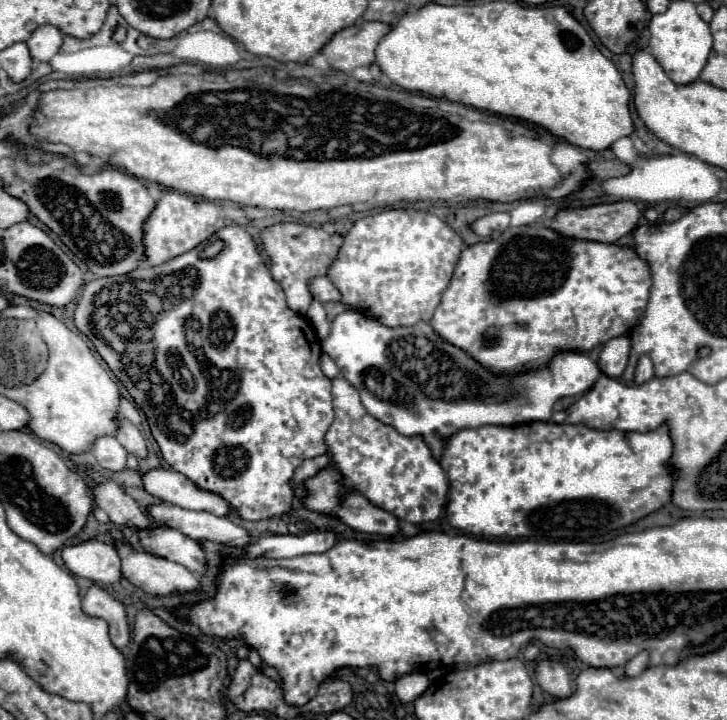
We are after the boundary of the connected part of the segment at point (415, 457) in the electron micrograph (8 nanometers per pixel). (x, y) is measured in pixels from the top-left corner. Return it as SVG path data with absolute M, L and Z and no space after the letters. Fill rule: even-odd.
M335 377L333 379L333 407L335 407L335 421L325 435L327 453L315 459L307 459L293 477L295 495L305 495L301 487L303 479L317 473L317 469L325 467L329 457L337 463L337 469L345 475L345 485L355 485L365 497L375 503L377 507L393 513L397 519L405 519L411 523L435 521L445 503L447 503L447 477L441 465L433 459L429 447L421 437L403 437L393 427L381 423L379 419L371 417L359 401L359 393L347 379Z

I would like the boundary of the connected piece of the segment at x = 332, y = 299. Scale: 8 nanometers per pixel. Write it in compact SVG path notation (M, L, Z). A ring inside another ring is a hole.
M315 277L309 281L309 291L313 293L313 297L321 303L337 303L341 301L341 295L337 291L337 287L331 283L329 277Z

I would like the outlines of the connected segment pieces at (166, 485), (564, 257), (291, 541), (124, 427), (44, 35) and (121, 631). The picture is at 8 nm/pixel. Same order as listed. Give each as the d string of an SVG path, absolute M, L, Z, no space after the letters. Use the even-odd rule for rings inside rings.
M149 469L141 475L143 489L149 491L153 497L195 511L209 511L213 515L227 515L229 505L219 495L201 491L193 481L173 469Z
M545 225L509 227L507 231L503 231L499 237L495 237L491 241L479 241L475 245L465 245L463 247L463 251L459 255L459 261L455 265L453 277L449 281L449 287L445 289L445 293L441 297L441 303L437 305L437 309L433 313L431 325L445 341L461 347L475 361L489 367L491 371L495 371L495 373L517 373L517 371L527 371L527 369L545 365L559 351L591 351L599 343L605 343L605 341L609 341L613 337L619 337L619 335L627 335L631 331L631 327L635 327L637 321L641 319L641 315L645 313L645 305L647 305L647 299L649 299L649 287L651 287L651 277L649 277L647 263L643 259L639 259L633 249L623 249L623 247L617 247L617 245L605 245L605 243L595 243L595 241L581 241L581 239L561 237L559 233L555 233L553 229L549 229Z
M305 531L301 535L269 535L261 537L255 545L249 545L245 553L249 557L299 557L309 553L325 553L337 543L337 535L333 531Z
M117 413L117 423L119 423L119 431L115 433L115 439L131 453L135 453L137 457L145 457L147 449L145 449L145 441L143 435L139 433L137 427L133 427L121 413Z
M41 25L35 29L31 39L27 41L27 47L31 51L31 57L37 61L49 61L55 53L59 53L63 41L63 33L53 25Z
M91 587L87 595L83 597L83 611L91 617L99 617L109 623L109 635L111 643L117 649L125 649L129 645L131 633L127 625L127 615L125 607L105 589L101 587Z

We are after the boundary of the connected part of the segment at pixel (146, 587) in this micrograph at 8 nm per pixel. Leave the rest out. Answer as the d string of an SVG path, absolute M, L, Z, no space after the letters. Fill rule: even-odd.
M115 541L115 549L119 551L123 577L145 593L169 595L173 591L189 593L199 589L197 577L179 563L145 551L135 551L123 541Z

